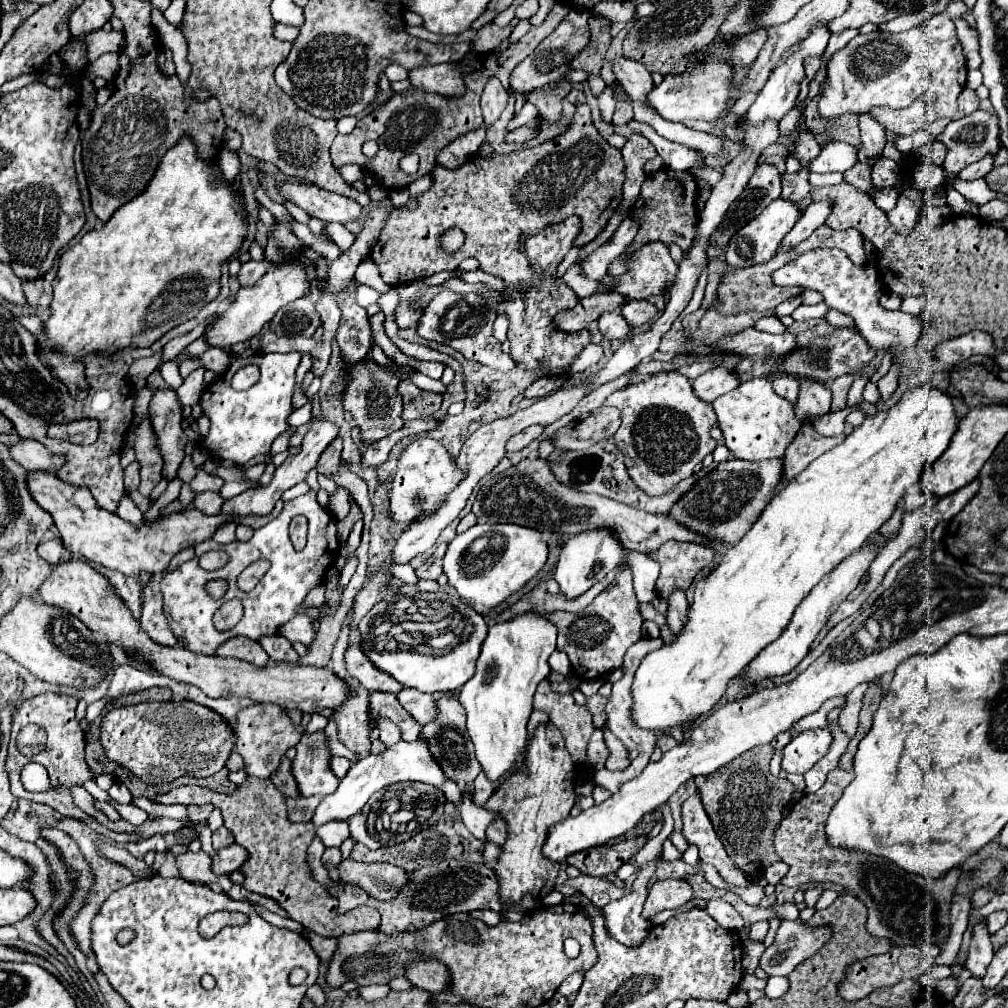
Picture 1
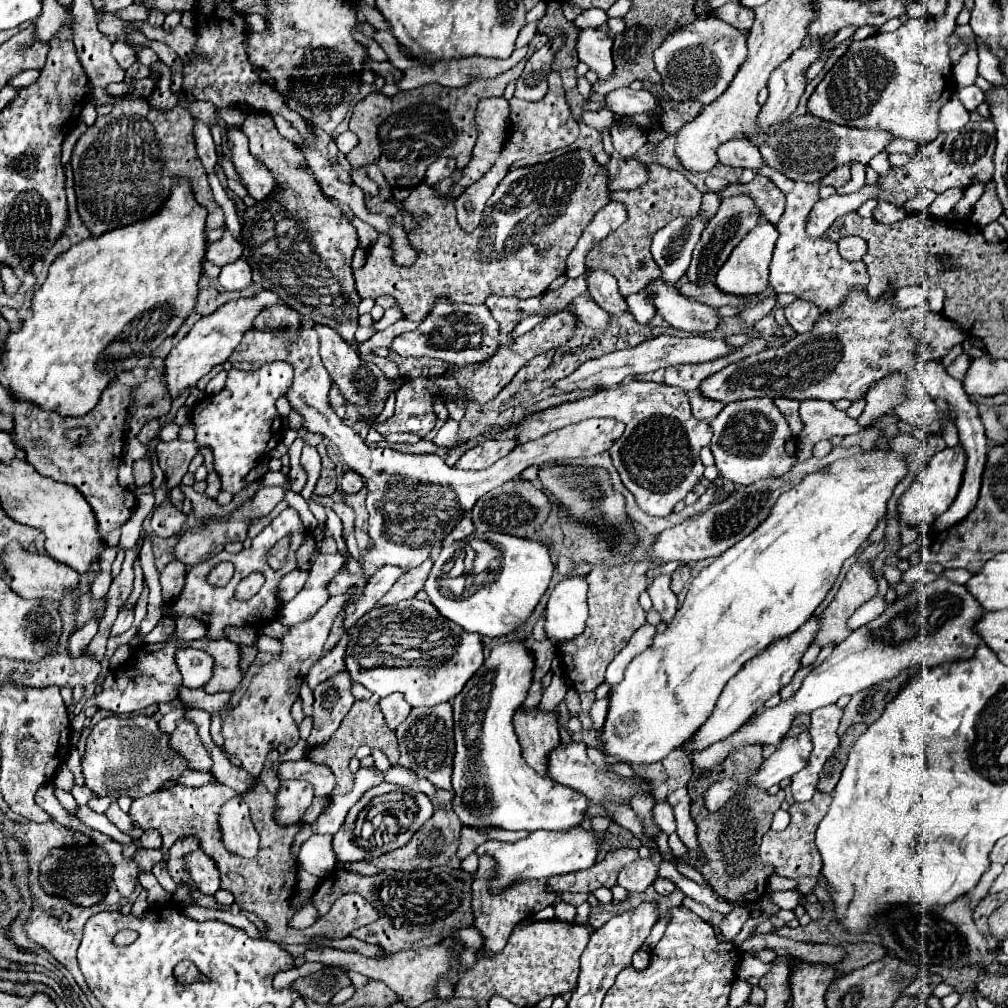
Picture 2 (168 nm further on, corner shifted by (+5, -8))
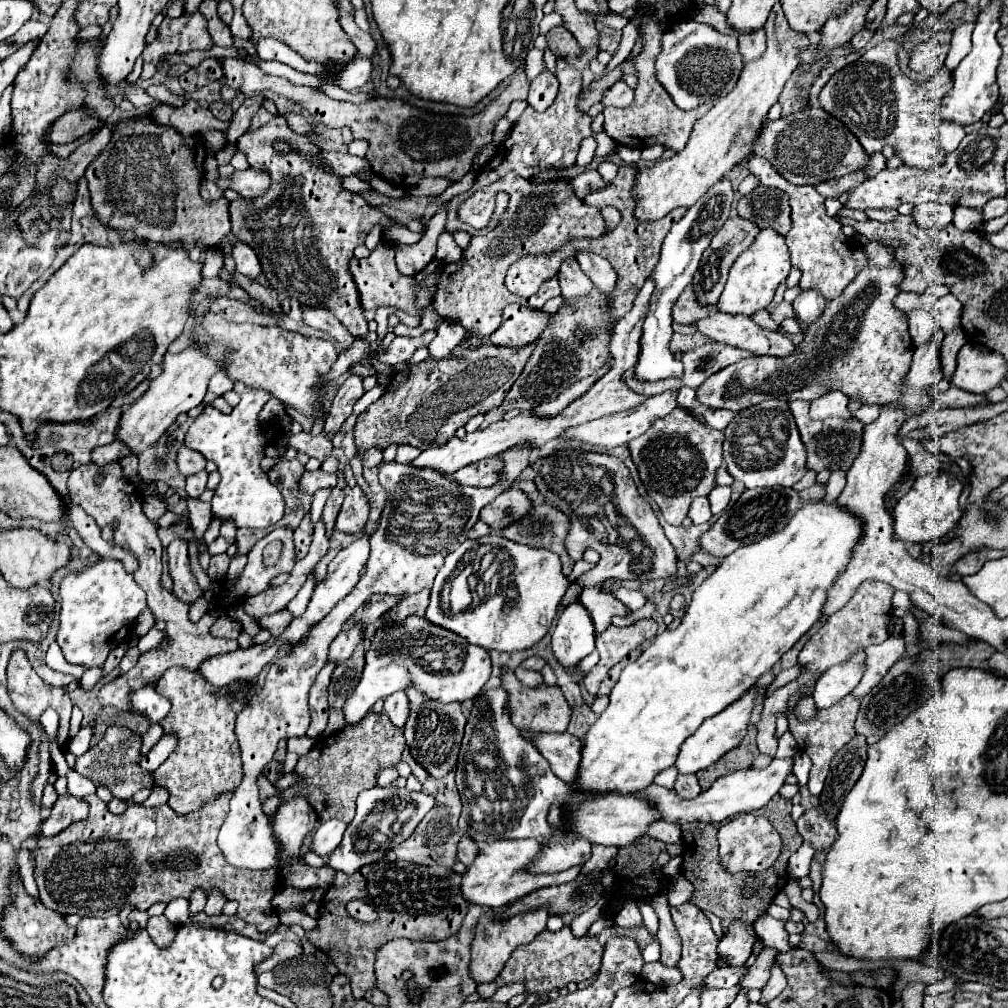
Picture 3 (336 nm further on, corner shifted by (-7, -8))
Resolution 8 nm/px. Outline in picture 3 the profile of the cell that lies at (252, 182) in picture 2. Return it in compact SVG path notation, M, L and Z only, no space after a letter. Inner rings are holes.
M249 167L245 171L235 171L231 177L219 177L217 187L221 191L231 189L241 197L259 197L269 187L269 175Z

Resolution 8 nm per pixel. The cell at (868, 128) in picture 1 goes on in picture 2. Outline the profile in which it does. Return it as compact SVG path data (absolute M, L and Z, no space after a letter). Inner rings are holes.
M853 161L853 163L851 163L851 181L849 181L845 187L837 188L837 193L845 194L859 191L859 189L865 185L865 169L867 169L865 163Z

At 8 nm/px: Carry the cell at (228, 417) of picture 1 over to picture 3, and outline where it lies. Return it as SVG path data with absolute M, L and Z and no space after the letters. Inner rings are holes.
M239 381L235 383L235 391L241 395L241 403L233 409L233 413L223 415L215 407L205 407L203 413L189 427L185 445L199 451L205 459L215 461L219 467L221 483L215 489L215 497L211 501L213 517L219 521L233 521L235 527L267 529L283 517L285 503L277 487L269 483L267 475L259 467L259 461L265 457L263 449L275 443L275 439L279 437L279 429L271 427L269 431L263 431L257 421L259 411L271 397L267 391L247 387Z

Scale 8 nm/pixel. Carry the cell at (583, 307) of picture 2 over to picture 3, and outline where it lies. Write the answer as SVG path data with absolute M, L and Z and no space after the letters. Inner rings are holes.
M565 259L559 267L557 277L559 277L559 285L561 285L561 297L567 301L577 301L593 289L593 283L581 271L581 267L575 259Z

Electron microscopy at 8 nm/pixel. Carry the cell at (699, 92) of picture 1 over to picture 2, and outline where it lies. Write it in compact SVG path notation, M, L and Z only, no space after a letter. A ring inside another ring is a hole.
M629 87L615 89L615 91L607 93L605 103L607 103L609 111L613 111L613 113L661 115L661 101L647 89L643 89L643 91L633 91Z

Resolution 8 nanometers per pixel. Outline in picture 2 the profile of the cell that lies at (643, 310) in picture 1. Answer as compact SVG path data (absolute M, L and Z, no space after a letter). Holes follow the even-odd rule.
M585 271L589 275L589 295L595 303L599 303L601 309L605 309L611 315L623 315L629 311L629 305L621 297L617 289L617 281L611 273L605 271Z

